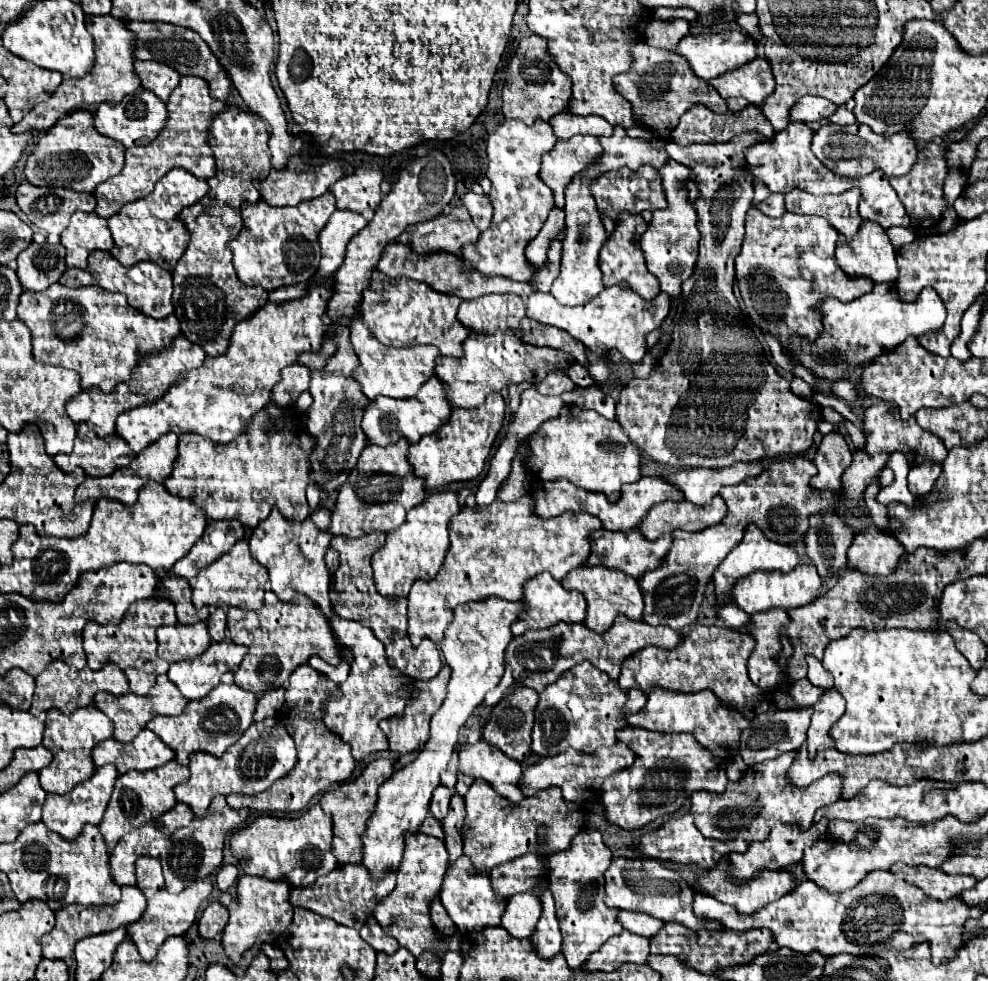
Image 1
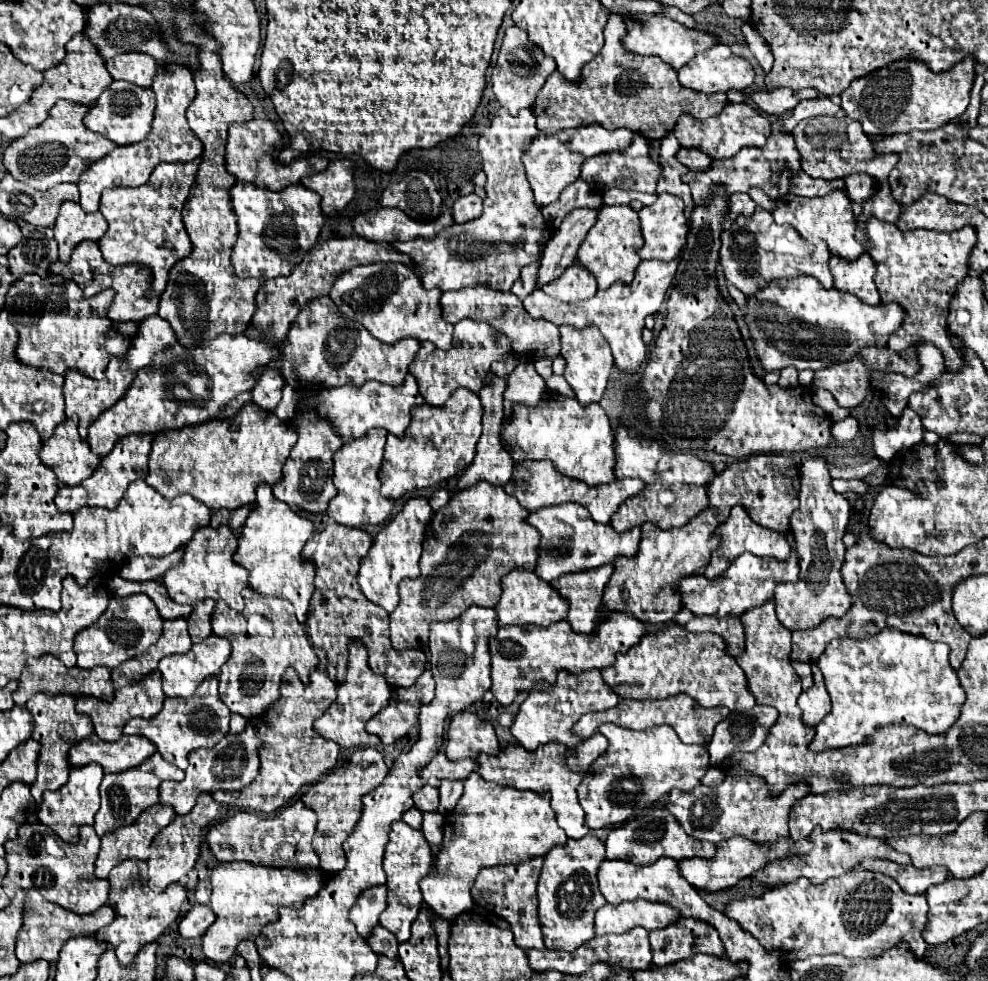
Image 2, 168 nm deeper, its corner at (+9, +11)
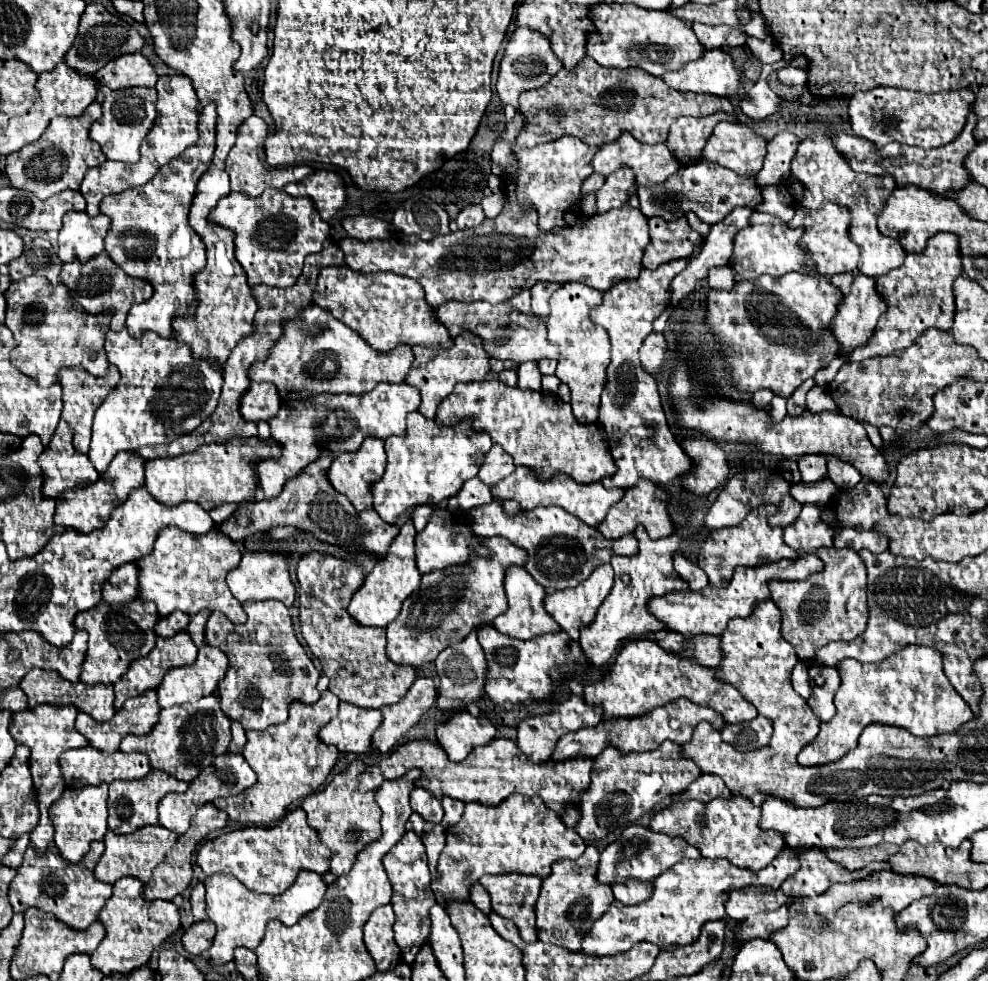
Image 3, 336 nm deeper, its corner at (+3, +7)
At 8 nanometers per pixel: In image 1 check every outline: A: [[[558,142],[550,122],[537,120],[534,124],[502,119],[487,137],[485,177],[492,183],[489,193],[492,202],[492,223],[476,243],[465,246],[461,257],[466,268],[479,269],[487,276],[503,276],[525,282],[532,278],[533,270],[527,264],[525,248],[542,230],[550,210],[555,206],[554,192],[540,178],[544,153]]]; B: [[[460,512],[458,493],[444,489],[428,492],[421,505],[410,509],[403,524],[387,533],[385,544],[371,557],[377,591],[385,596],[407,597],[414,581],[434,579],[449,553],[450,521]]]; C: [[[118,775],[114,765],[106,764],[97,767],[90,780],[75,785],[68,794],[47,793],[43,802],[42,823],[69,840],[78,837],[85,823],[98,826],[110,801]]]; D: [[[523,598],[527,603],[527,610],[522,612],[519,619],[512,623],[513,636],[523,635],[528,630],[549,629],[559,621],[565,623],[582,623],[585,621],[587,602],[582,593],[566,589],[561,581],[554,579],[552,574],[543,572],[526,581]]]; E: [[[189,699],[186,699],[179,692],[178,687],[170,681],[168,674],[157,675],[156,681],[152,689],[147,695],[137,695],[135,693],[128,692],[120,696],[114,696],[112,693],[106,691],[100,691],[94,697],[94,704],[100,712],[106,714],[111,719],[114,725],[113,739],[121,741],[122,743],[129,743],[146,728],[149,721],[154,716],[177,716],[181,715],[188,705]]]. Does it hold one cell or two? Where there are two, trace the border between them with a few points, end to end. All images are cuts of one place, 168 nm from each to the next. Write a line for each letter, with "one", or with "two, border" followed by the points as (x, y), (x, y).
A: one
B: one
C: one
D: one
E: one

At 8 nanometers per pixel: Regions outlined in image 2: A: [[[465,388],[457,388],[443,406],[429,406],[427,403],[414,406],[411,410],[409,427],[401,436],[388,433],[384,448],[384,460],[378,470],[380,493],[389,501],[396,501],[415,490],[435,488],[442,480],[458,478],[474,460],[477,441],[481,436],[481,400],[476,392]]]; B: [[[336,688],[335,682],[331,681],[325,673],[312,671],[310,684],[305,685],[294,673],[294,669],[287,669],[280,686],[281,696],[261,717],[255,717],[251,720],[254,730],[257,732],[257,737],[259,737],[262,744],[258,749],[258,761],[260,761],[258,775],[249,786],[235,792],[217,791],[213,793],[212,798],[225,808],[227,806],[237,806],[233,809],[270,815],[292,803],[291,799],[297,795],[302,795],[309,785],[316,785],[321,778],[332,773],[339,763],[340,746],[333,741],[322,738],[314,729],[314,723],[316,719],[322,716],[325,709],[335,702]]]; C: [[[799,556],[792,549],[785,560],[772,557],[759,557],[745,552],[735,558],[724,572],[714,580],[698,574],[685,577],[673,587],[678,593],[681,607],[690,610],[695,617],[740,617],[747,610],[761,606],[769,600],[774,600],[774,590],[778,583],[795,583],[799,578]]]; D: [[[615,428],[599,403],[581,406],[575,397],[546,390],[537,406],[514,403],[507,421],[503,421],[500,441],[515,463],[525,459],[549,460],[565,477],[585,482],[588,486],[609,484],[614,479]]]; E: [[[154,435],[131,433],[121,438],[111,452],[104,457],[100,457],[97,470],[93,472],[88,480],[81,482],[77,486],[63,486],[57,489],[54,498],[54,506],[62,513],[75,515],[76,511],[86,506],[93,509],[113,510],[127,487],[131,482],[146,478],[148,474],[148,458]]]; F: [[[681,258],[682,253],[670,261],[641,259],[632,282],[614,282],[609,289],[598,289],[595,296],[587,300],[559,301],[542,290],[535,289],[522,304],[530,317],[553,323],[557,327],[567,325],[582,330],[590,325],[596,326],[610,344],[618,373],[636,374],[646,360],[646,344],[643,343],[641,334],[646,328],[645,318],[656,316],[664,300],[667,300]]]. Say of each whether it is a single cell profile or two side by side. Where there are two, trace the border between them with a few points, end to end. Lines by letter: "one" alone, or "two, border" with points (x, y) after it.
A: one
B: one
C: one
D: one
E: one
F: one

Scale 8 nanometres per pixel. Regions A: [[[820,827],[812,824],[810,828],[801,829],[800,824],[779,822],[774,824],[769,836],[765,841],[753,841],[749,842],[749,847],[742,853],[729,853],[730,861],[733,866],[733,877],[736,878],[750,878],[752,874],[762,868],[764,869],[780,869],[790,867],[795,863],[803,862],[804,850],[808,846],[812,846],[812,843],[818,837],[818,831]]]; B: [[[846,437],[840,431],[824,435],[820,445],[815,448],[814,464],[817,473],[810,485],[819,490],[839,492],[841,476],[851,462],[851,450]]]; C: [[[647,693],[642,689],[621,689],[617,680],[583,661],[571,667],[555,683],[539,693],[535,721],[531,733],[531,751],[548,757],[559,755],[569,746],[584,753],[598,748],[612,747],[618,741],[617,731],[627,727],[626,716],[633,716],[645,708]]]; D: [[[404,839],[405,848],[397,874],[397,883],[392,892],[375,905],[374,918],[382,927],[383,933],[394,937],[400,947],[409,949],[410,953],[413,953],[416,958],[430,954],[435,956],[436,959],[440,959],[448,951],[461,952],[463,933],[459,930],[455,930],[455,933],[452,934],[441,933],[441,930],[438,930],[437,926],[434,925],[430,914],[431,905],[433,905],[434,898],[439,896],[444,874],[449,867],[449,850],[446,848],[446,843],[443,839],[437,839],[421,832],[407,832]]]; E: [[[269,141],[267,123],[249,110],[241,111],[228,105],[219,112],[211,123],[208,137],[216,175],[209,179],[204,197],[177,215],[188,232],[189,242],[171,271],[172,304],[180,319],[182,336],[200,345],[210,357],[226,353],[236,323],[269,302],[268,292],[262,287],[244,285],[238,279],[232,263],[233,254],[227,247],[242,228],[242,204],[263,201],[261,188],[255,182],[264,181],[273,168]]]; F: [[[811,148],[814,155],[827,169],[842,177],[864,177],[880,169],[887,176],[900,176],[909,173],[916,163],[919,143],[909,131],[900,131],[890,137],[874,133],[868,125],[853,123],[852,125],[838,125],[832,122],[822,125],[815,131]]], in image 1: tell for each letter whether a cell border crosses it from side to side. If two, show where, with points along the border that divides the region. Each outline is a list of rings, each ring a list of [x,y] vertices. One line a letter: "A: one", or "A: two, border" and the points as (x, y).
A: one
B: one
C: one
D: one
E: one
F: one

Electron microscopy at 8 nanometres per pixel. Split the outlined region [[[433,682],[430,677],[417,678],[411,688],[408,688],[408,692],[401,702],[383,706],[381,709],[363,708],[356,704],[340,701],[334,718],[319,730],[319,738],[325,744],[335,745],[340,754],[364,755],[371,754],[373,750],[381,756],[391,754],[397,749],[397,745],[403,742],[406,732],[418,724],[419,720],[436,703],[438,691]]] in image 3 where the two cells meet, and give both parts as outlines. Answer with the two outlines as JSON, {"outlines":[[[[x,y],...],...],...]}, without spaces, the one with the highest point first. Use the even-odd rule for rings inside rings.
{"outlines":[[[[430,677],[417,678],[411,688],[396,704],[383,706],[383,722],[372,737],[372,749],[379,755],[391,754],[403,742],[406,732],[423,718],[436,703],[438,691]]],[[[340,701],[337,713],[319,730],[319,738],[332,744],[340,754],[371,754],[372,737],[383,722],[380,709],[363,708]]]]}

